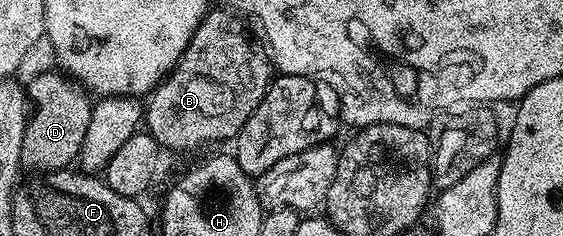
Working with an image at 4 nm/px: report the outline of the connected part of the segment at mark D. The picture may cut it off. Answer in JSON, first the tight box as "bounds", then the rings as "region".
{"bounds":[22,69,93,173],"region":[[[57,69],[39,72],[27,83],[27,94],[33,108],[23,133],[22,168],[26,172],[33,171],[29,173],[66,170],[72,164],[69,162],[80,156],[87,125],[91,125],[93,103],[90,96],[68,74]]]}

